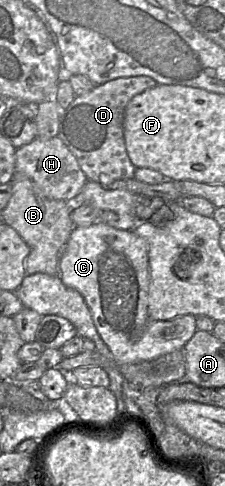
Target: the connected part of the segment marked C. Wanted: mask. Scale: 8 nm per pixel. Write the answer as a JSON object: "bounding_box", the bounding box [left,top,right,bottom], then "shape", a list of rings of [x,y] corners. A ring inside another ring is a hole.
{"bounding_box":[59,222,197,367],"shape":[[[103,222],[74,227],[59,260],[59,276],[65,286],[83,296],[117,367],[182,350],[197,331],[196,316],[192,314],[161,321],[151,321],[147,316],[148,244],[133,230],[116,229]]]}

